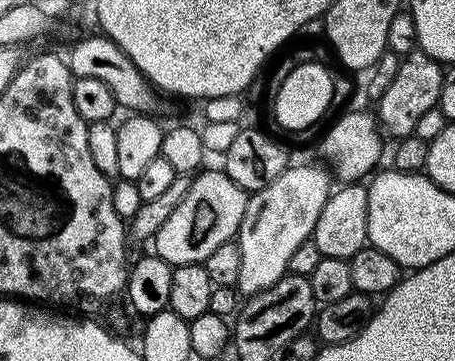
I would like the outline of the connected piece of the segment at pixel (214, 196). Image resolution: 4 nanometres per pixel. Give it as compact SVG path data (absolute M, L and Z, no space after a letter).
M204 169L193 178L182 205L170 213L166 225L154 236L155 254L168 265L181 267L187 263L203 263L206 257L218 249L218 245L231 243L237 238L240 222L246 213L249 192L243 191L223 170Z

